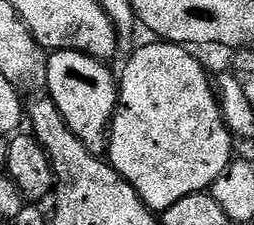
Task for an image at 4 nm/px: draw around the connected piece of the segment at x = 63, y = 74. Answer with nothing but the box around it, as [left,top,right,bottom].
[44,50,119,156]

